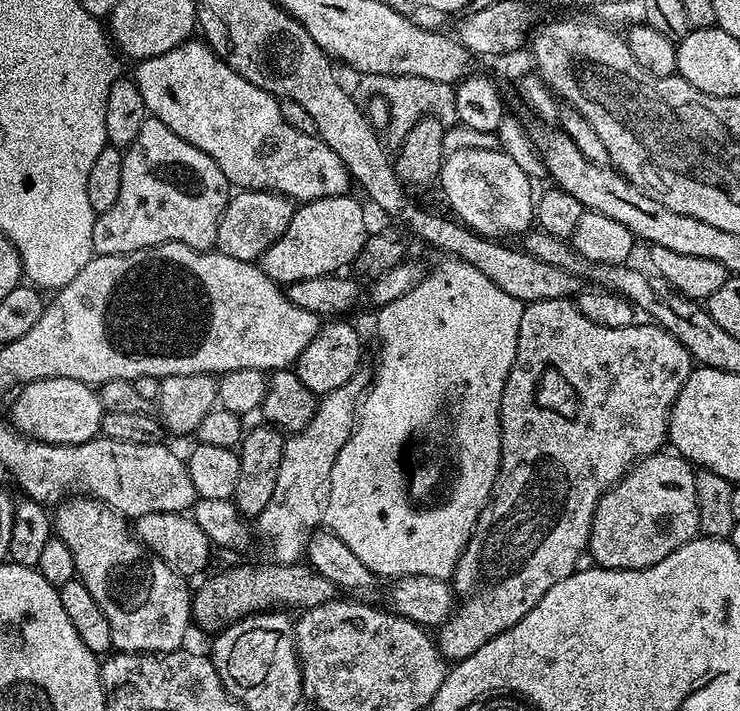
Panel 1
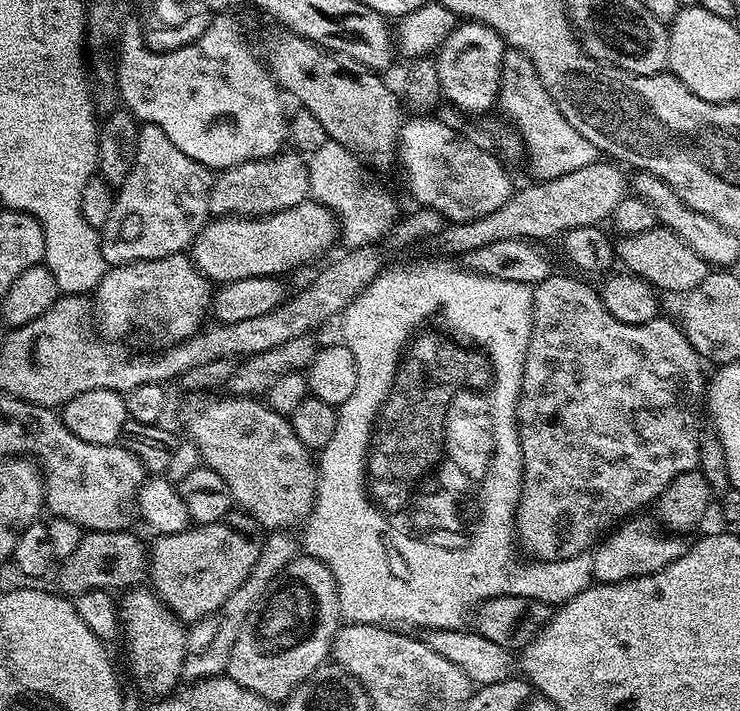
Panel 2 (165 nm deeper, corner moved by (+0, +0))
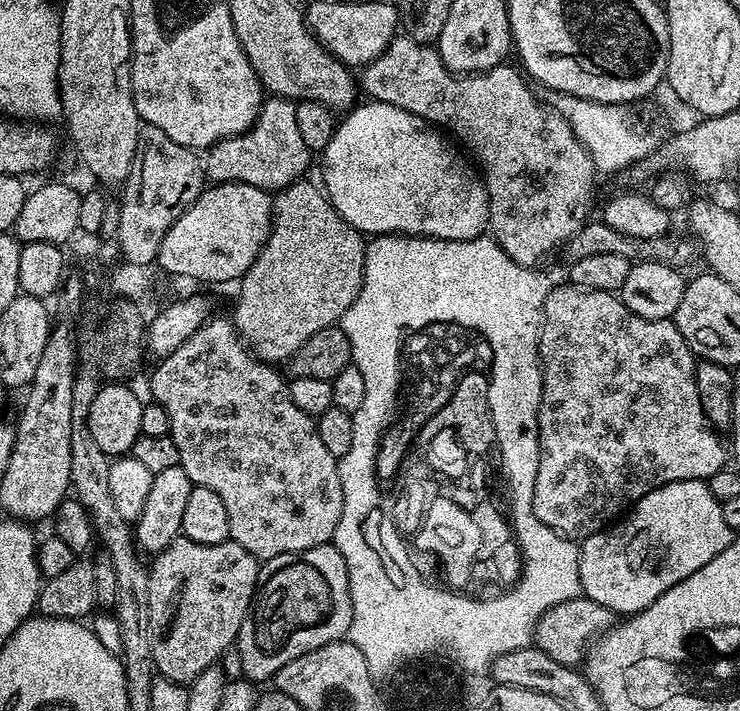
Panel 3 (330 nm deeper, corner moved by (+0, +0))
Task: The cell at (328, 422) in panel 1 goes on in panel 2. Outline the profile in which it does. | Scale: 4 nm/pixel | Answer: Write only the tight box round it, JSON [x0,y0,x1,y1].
[183,530,298,682]

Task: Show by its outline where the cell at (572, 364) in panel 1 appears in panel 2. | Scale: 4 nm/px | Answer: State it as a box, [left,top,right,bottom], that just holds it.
[514,275,706,560]

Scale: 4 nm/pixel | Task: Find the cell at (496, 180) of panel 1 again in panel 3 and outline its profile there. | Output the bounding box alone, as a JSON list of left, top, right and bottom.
[322,102,489,240]

